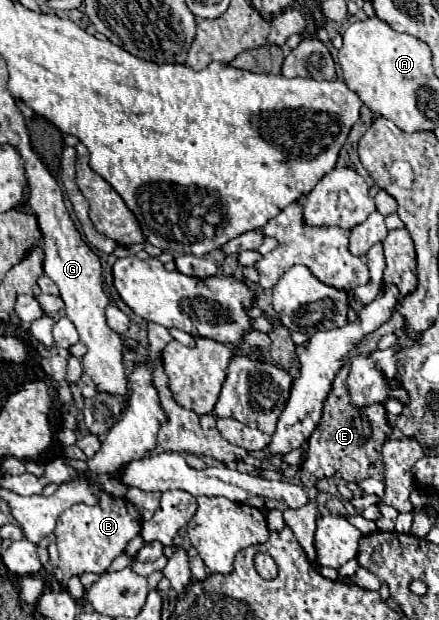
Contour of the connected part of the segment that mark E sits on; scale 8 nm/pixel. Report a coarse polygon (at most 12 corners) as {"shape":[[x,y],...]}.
{"shape":[[345,364],[309,438],[303,486],[385,478],[385,404],[349,402]]}

